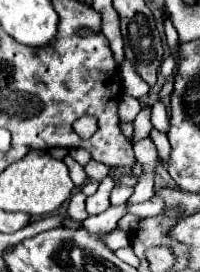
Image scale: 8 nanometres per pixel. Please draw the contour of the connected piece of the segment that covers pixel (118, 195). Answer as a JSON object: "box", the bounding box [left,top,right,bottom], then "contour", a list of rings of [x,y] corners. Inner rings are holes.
{"box":[109,186,133,206],"contour":[[[115,186],[113,192],[111,192],[109,202],[111,202],[113,206],[117,206],[117,204],[125,204],[125,202],[129,200],[131,194],[133,194],[133,188],[127,188],[127,186]]]}

